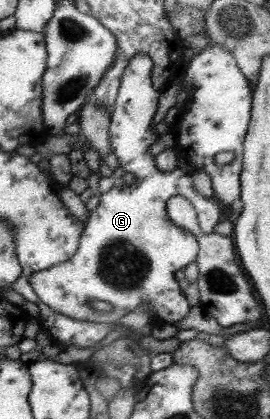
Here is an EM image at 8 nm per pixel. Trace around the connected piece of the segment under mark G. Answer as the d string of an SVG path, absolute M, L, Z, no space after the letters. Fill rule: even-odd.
M136 54L132 60L129 60L128 68L121 78L116 102L109 108L111 120L109 139L111 148L114 148L112 152L116 154L119 166L124 168L129 182L118 183L117 187L112 187L108 192L101 194L96 209L89 213L78 250L72 258L29 276L29 286L33 288L39 302L66 317L98 323L118 322L122 316L136 311L147 302L150 304L148 309L153 321L175 325L179 320L184 320L191 309L183 290L180 289L180 284L176 281L175 274L180 268L184 269L191 262L195 262L199 244L197 237L189 230L176 226L168 218L166 203L172 196L183 196L189 200L197 212L197 221L204 234L214 233L214 226L220 222L220 206L214 196L206 198L196 192L192 186L192 178L186 176L182 170L175 169L170 174L158 171L154 157L148 154L148 146L154 142L154 132L156 132L155 126L150 125L158 110L161 95L152 86L152 66L152 60L146 54ZM88 300L102 300L108 302L113 308L106 314L100 314L94 311L88 304Z

